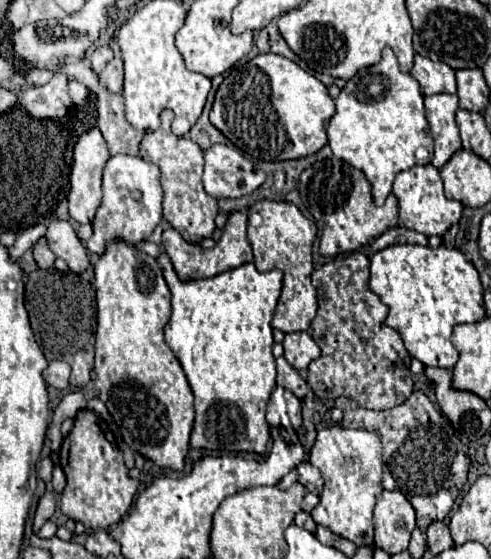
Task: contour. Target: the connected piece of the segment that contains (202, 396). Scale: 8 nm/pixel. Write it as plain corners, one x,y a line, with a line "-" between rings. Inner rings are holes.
160,254
158,266
164,272
166,284
172,292
172,316
164,328
164,338
170,350
180,360
190,388
194,392
194,430
190,446
206,450
226,452
256,452
264,454
270,440
270,426
264,418
266,402
276,386
276,362
272,356
272,326
274,308
282,290
282,272
278,268
270,272
258,272
254,264
242,264
204,280
178,278
168,254

